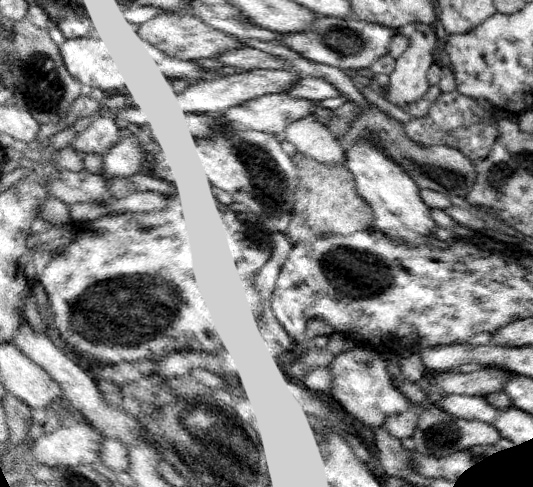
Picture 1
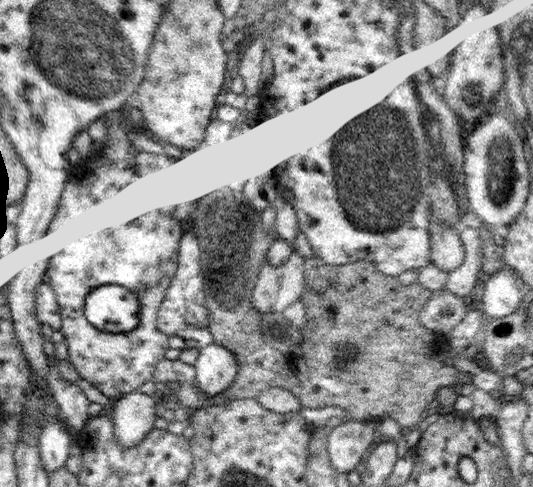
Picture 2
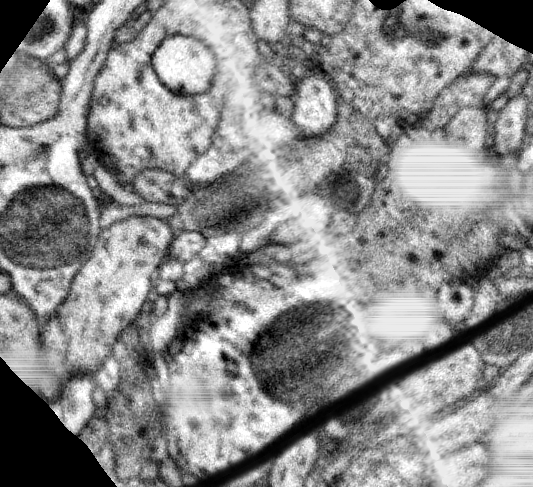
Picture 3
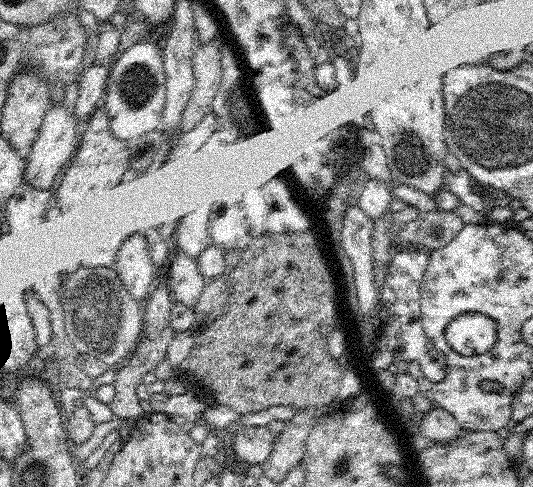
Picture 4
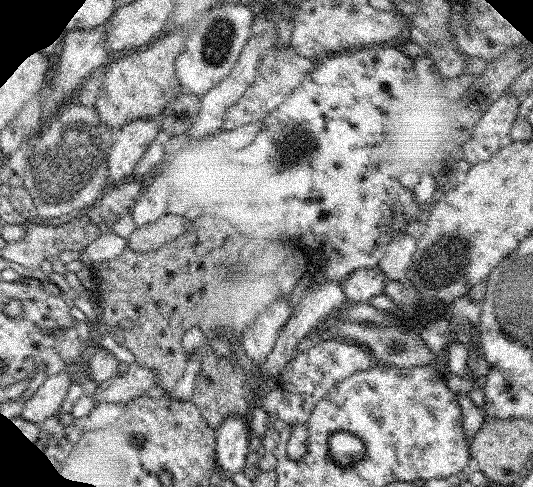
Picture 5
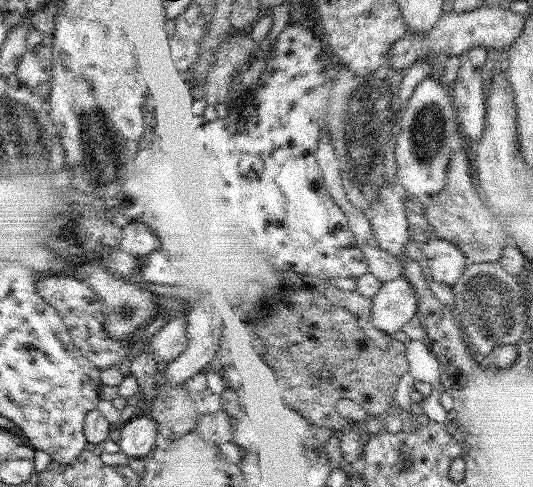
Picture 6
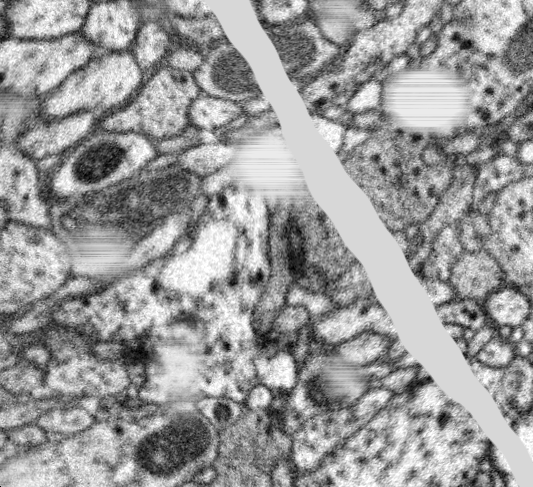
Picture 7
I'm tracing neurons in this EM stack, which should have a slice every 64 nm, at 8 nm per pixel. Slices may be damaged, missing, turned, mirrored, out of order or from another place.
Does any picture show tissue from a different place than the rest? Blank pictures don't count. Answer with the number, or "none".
1

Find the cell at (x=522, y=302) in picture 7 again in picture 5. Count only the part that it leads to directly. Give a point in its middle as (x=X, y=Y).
(x=232, y=449)

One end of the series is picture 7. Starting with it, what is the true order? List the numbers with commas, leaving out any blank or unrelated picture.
7, 6, 5, 4, 3, 2

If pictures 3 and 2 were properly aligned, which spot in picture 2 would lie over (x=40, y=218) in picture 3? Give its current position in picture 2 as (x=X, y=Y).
(x=64, y=43)

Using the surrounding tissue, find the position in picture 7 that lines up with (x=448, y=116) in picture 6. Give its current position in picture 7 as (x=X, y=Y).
(x=86, y=146)

